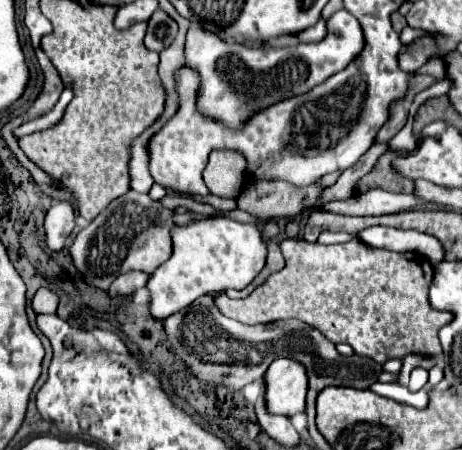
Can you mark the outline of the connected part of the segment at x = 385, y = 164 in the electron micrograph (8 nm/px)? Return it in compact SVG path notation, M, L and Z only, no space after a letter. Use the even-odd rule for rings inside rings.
M386 152L378 160L378 164L372 168L372 172L368 172L356 184L356 192L368 192L372 188L382 188L382 190L388 190L388 192L406 192L406 194L414 192L414 180L408 180L408 178L400 176L392 168L392 160L394 160L394 154L392 152Z

